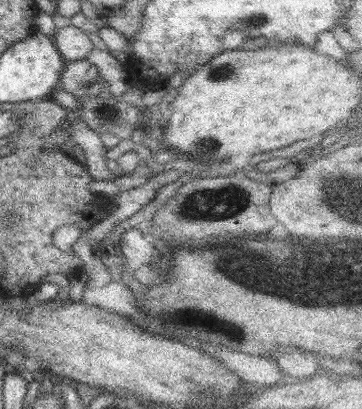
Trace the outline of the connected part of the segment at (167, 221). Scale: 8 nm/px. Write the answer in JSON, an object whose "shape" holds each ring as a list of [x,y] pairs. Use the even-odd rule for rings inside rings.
{"shape":[[[244,171],[231,175],[187,179],[186,183],[157,208],[153,218],[137,227],[146,237],[159,238],[165,243],[199,245],[209,244],[223,237],[244,238],[269,236],[275,218],[269,213],[272,193],[270,185],[247,178]]]}

